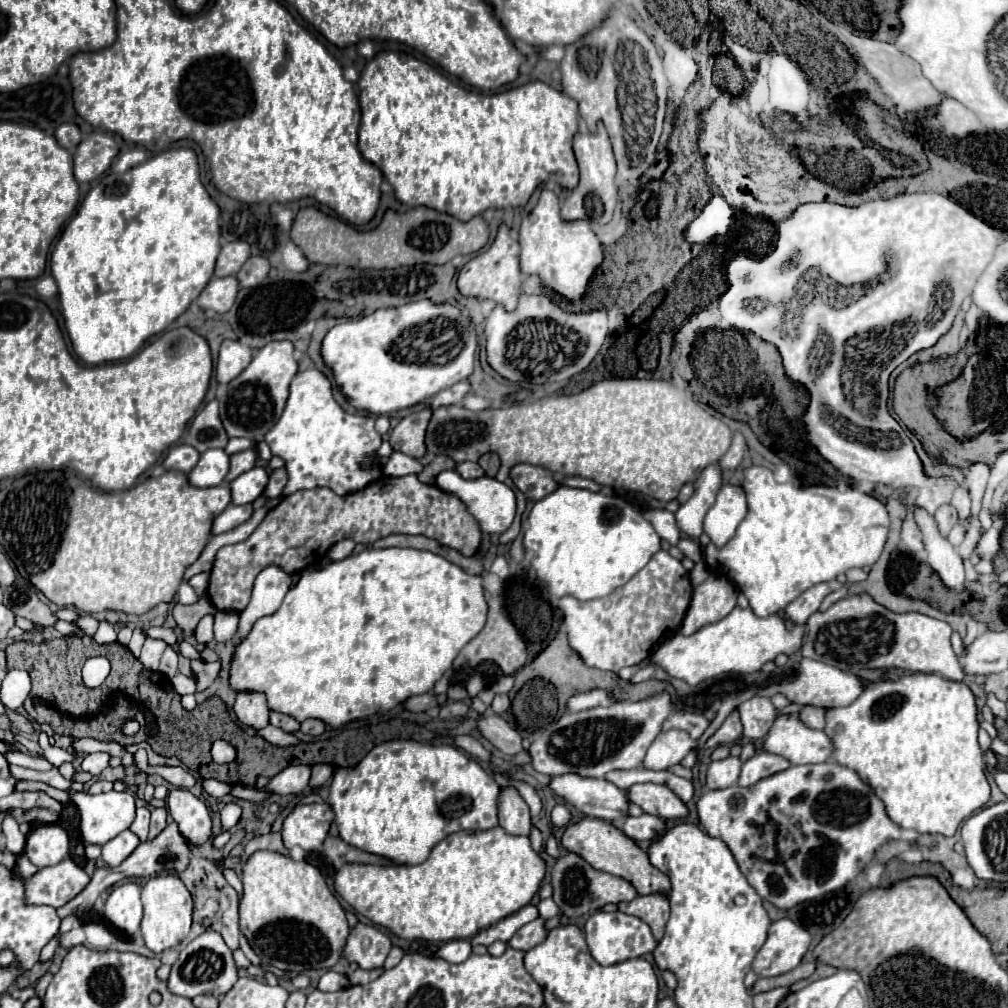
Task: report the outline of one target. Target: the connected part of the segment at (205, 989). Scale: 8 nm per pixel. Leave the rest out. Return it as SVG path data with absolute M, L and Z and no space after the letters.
M204 932L180 952L180 958L174 962L168 978L168 990L172 994L186 998L194 998L200 994L222 996L236 984L236 980L238 980L238 968L234 966L232 950L224 944L218 932Z

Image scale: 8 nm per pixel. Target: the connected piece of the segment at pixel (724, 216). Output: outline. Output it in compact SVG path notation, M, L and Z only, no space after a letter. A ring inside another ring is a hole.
M714 194L704 210L686 228L688 242L704 242L708 238L720 238L734 226L734 208L722 194Z

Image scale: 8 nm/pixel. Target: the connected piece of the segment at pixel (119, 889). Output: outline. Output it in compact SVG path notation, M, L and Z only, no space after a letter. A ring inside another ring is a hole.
M126 882L116 886L108 900L104 916L122 932L134 934L140 928L142 920L142 902L140 902L140 886L134 882Z

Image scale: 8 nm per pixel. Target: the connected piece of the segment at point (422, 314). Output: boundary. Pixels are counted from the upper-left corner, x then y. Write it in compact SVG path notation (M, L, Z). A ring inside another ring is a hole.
M422 300L400 308L380 308L368 316L336 324L324 336L320 354L324 364L332 370L334 382L348 404L360 412L380 416L398 412L402 408L412 408L432 394L466 380L474 370L476 346L478 342L476 334L470 330L470 320L462 316L456 306L438 306L430 300Z

